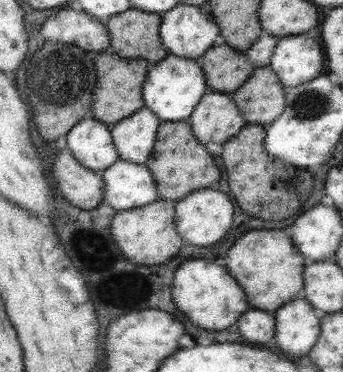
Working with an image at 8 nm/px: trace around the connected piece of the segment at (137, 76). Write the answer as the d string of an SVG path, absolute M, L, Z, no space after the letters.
M106 50L94 55L93 65L97 83L95 90L92 91L90 117L101 123L112 125L120 119L129 117L134 111L144 106L141 90L146 71L149 68L145 60L123 59L110 50Z

